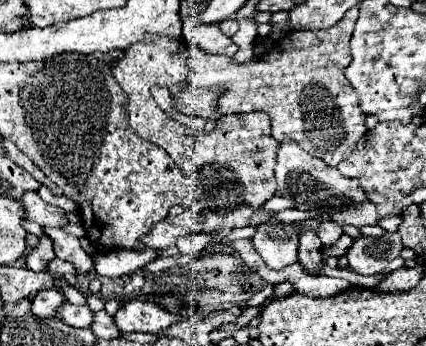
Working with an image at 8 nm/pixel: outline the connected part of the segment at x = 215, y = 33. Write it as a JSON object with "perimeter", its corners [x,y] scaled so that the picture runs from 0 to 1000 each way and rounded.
{"perimeter":[[[458,49],[430,55],[430,107],[444,130],[462,130],[495,153],[523,153],[523,159],[552,159],[556,130],[542,118],[542,107],[523,101],[514,72],[486,72]]]}

